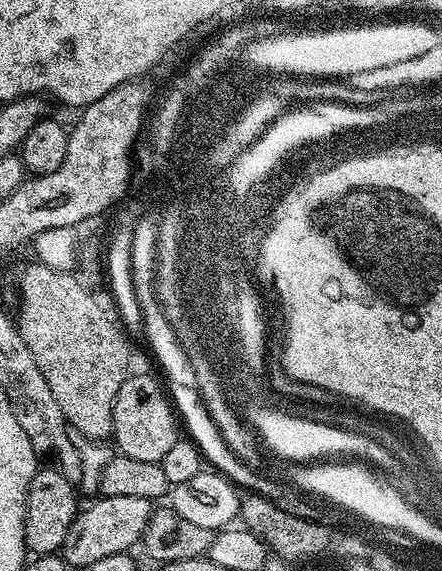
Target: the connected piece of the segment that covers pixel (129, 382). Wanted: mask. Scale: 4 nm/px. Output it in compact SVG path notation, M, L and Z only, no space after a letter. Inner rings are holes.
M135 372L127 376L126 381L116 391L114 404L113 444L118 444L117 452L128 459L144 459L144 463L161 463L164 455L172 448L172 443L180 440L180 422L178 414L163 382L149 377L146 373ZM135 376L135 377L134 377ZM115 441L115 442L114 442Z

